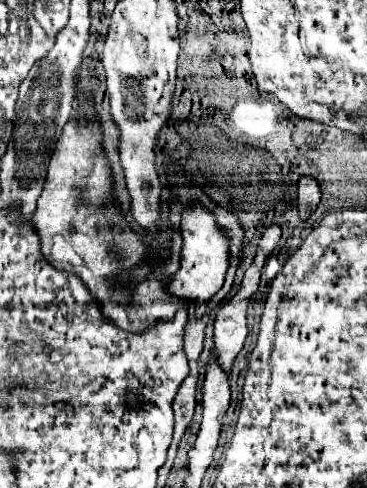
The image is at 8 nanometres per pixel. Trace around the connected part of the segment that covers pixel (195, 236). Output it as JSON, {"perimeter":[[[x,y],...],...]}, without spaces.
{"perimeter":[[[192,205],[184,209],[182,235],[184,235],[182,263],[180,263],[180,271],[172,277],[168,291],[176,297],[190,299],[195,305],[196,315],[201,317],[205,314],[210,299],[220,291],[224,283],[224,273],[228,269],[228,239],[218,229],[214,215],[200,205]]]}

